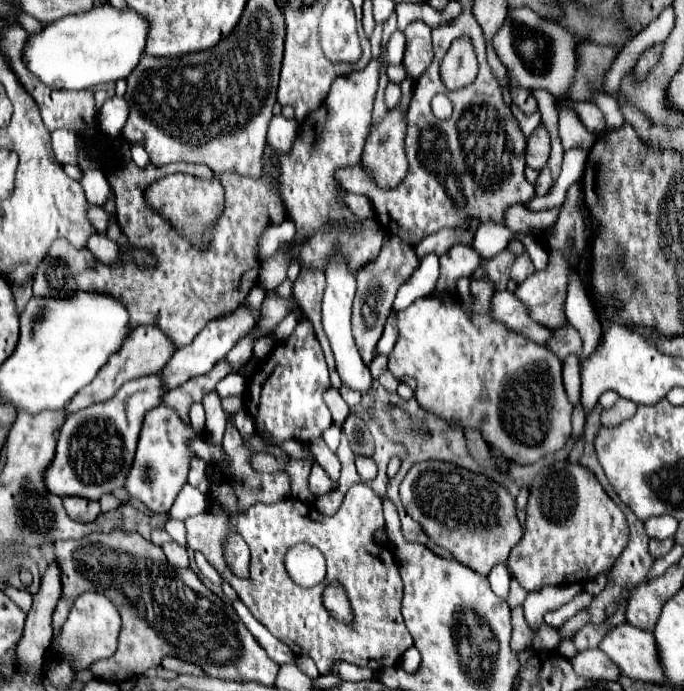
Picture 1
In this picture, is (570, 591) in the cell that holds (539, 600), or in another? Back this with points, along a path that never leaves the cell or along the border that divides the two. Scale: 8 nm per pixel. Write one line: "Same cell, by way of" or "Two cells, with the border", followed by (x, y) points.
Same cell, by way of (555, 599)

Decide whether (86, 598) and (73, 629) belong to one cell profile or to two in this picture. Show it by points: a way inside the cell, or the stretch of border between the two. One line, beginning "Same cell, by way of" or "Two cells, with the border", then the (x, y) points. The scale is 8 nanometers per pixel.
Same cell, by way of (84, 614)

